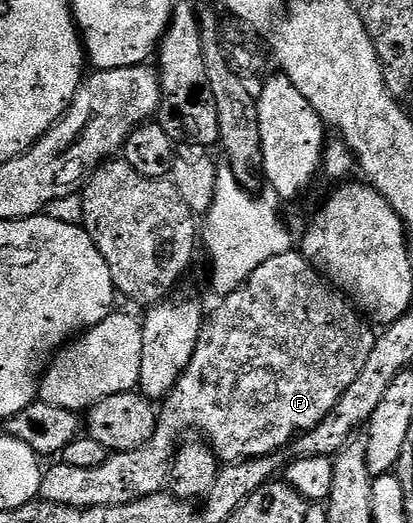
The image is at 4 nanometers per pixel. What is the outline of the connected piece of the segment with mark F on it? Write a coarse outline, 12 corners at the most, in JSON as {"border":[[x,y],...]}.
{"border":[[299,253],[208,314],[153,437],[42,472],[42,502],[164,490],[187,430],[219,463],[282,452],[376,332]]}

